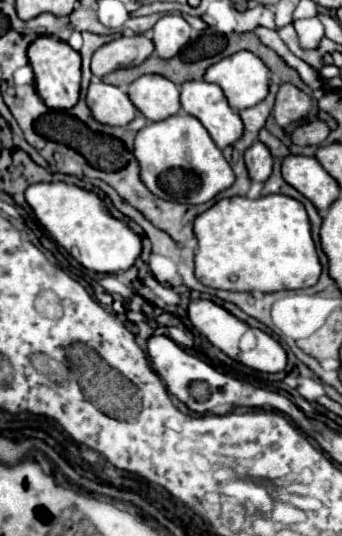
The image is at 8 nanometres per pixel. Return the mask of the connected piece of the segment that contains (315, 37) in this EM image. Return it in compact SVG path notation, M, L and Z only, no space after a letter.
M317 16L315 18L305 18L305 20L295 20L293 26L299 34L301 48L305 48L305 50L315 50L319 46L321 38L325 36L323 34L323 24Z

